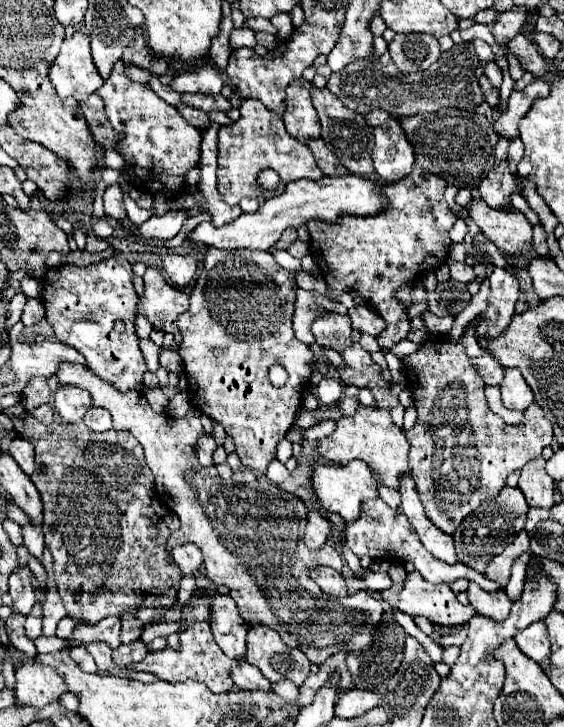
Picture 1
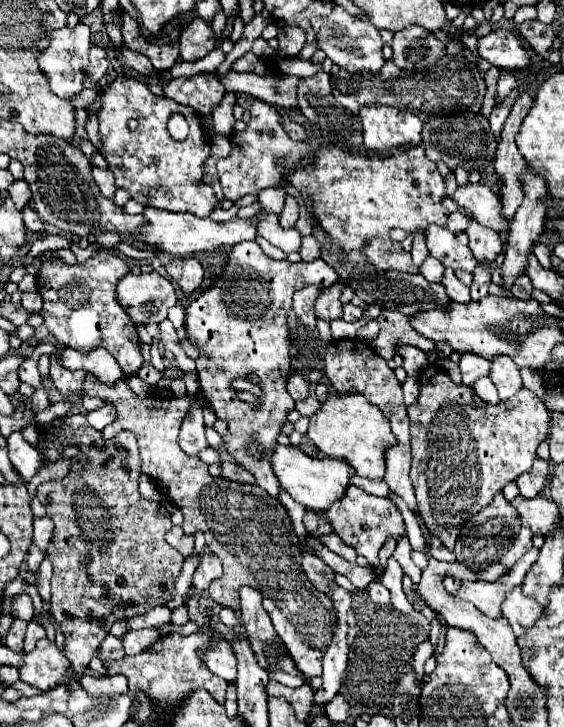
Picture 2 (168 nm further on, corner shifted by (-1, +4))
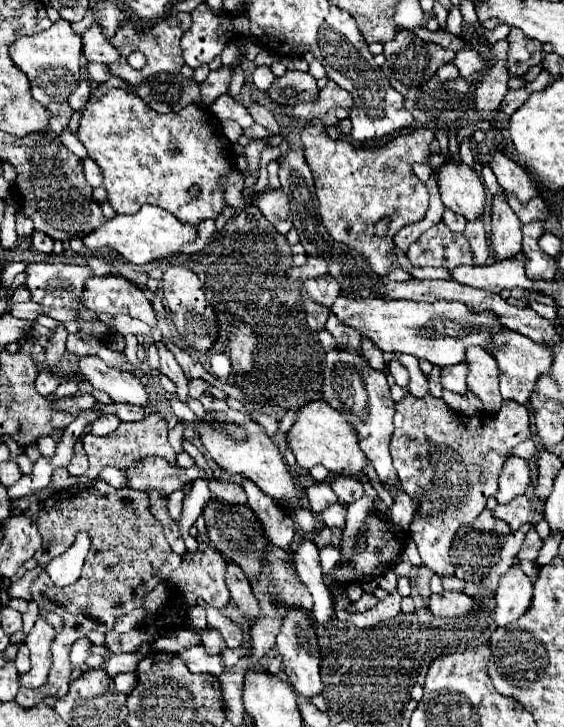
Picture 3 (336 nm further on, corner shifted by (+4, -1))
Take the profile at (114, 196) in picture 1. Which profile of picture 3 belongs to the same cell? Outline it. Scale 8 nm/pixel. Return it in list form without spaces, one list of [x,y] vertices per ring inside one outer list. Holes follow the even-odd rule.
[[[89,156],[83,160],[83,168],[85,168],[85,178],[87,182],[95,188],[95,186],[101,186],[103,184],[103,174],[101,174],[101,168],[97,166],[95,160],[91,160]]]

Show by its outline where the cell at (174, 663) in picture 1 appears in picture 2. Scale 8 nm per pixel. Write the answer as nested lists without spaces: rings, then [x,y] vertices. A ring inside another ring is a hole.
[[[200,627],[196,633],[188,635],[188,637],[180,637],[180,635],[164,635],[160,637],[150,649],[138,653],[138,655],[126,655],[118,661],[104,661],[104,667],[108,671],[108,675],[124,675],[128,679],[130,685],[130,693],[134,697],[136,691],[146,691],[148,697],[154,697],[154,701],[162,701],[162,705],[178,705],[178,701],[182,701],[182,697],[186,697],[186,693],[190,693],[190,689],[206,689],[212,693],[212,697],[216,701],[224,701],[226,695],[226,685],[228,681],[222,681],[220,677],[216,677],[214,673],[208,671],[208,667],[204,665],[204,661],[200,659],[200,651],[216,641],[222,641],[222,635],[218,635],[216,631],[212,631],[210,627]]]

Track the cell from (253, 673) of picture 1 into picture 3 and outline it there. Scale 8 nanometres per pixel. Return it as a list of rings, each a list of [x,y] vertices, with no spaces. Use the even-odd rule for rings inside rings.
[[[191,646],[183,652],[179,652],[177,656],[185,662],[185,666],[191,672],[213,674],[213,676],[219,676],[223,672],[221,656],[209,656],[209,654],[205,654],[205,650],[201,650],[201,646]]]

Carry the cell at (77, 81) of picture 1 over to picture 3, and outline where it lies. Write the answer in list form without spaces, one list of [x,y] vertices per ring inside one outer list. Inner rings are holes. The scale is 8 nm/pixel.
[[[67,20],[55,22],[45,32],[17,38],[9,46],[9,54],[15,66],[29,78],[31,96],[43,106],[49,102],[67,102],[69,94],[81,80],[81,38],[71,30],[71,24]]]

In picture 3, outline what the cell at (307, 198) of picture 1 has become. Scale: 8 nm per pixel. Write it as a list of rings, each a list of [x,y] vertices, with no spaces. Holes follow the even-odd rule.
[[[143,206],[137,214],[133,216],[123,216],[117,214],[115,218],[107,220],[87,236],[83,236],[83,244],[91,250],[97,252],[101,248],[111,248],[115,250],[125,262],[131,264],[147,264],[157,258],[167,258],[179,252],[179,248],[191,240],[197,238],[197,230],[193,226],[185,226],[177,222],[173,214],[167,210],[161,210],[157,206]]]

